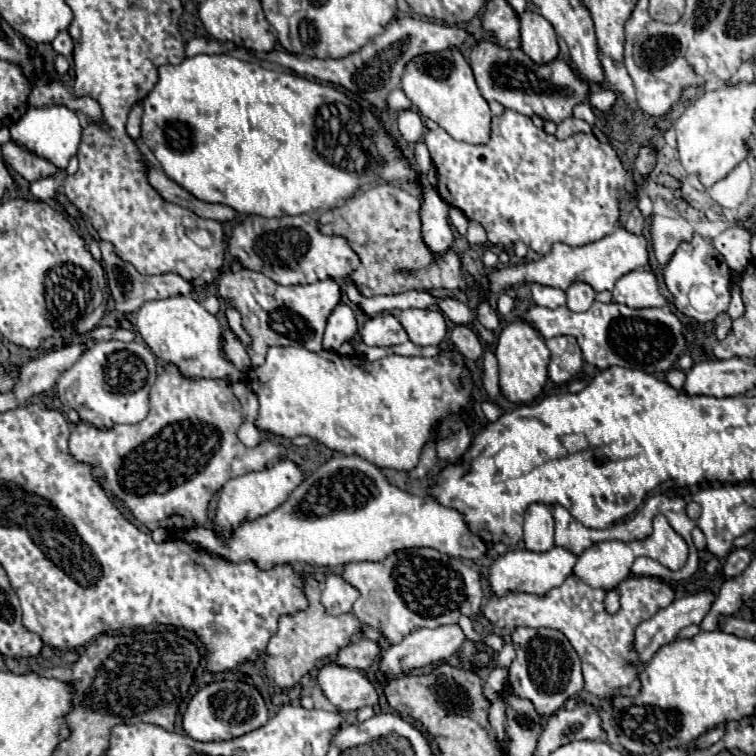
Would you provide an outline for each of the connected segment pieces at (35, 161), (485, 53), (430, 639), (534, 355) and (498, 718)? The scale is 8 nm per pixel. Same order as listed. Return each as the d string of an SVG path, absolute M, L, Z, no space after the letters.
M7 142L3 146L3 158L15 172L19 172L29 182L53 176L57 172L57 168L51 162L27 152L25 148L21 148L13 142Z
M483 40L473 48L469 64L477 78L481 96L487 102L497 100L505 108L525 116L537 114L543 120L561 124L573 114L573 106L585 102L589 96L589 84L583 82L561 58L553 60L551 64L535 64L521 48L505 50L489 40Z
M459 624L453 626L439 626L439 628L423 628L423 630L415 630L409 636L403 638L403 642L389 646L383 654L381 654L381 672L387 676L395 676L413 668L421 668L425 664L433 664L433 662L441 662L441 660L449 660L453 654L457 654L465 642L465 634L461 630Z
M515 320L507 328L503 328L495 346L495 358L499 362L499 388L509 402L529 404L543 392L551 352L547 350L545 340L537 334L537 330L531 324Z
M499 698L499 700L493 702L491 708L489 708L489 724L491 724L493 732L495 732L495 738L497 738L499 746L501 746L501 750L505 752L505 744L503 744L505 728L503 728L503 722L505 722L505 704L503 704L503 700Z

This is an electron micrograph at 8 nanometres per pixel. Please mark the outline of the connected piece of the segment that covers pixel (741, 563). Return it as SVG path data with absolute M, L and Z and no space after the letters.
M735 548L727 556L727 560L723 564L723 572L725 572L727 578L735 578L735 576L739 576L747 568L749 562L751 562L751 554L745 548Z

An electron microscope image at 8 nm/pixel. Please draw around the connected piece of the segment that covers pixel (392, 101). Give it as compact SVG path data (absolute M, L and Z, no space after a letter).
M397 88L397 90L393 90L393 94L389 94L389 98L387 98L387 106L391 108L391 110L409 110L409 108L413 108L413 104L409 102L409 98Z

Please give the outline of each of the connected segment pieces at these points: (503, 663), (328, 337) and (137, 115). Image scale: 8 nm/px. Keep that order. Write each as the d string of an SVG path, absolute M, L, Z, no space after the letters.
M505 644L505 646L503 646L503 650L501 650L501 652L497 652L497 656L495 656L495 664L507 670L507 668L511 666L513 658L515 658L515 650L513 650L513 646L511 646L511 644Z
M337 304L327 318L327 328L323 336L323 348L337 352L343 342L357 334L357 320L347 304Z
M135 104L129 112L129 118L127 118L127 134L137 140L139 134L141 134L141 114L143 114L143 106L141 104Z

